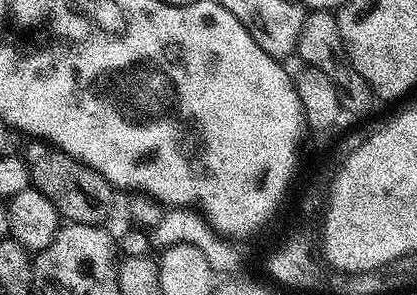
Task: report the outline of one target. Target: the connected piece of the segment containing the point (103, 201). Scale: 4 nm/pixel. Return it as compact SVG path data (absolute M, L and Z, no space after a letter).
M31 139L26 143L25 160L30 171L30 184L39 189L41 195L53 203L53 207L57 207L60 218L73 225L103 225L106 217L115 209L117 196L115 186L108 183L105 175L46 141Z

